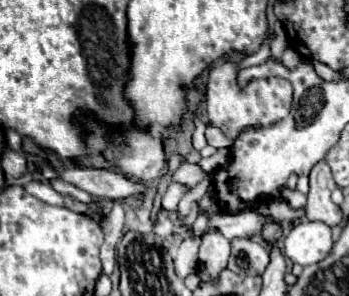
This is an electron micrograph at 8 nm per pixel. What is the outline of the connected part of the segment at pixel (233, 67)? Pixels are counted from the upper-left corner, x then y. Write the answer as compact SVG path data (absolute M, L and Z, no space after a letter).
M219 62L211 68L207 82L207 114L209 124L217 126L229 140L237 138L245 126L269 126L289 114L291 108L291 84L283 78L251 80L245 90L237 86L237 64Z

